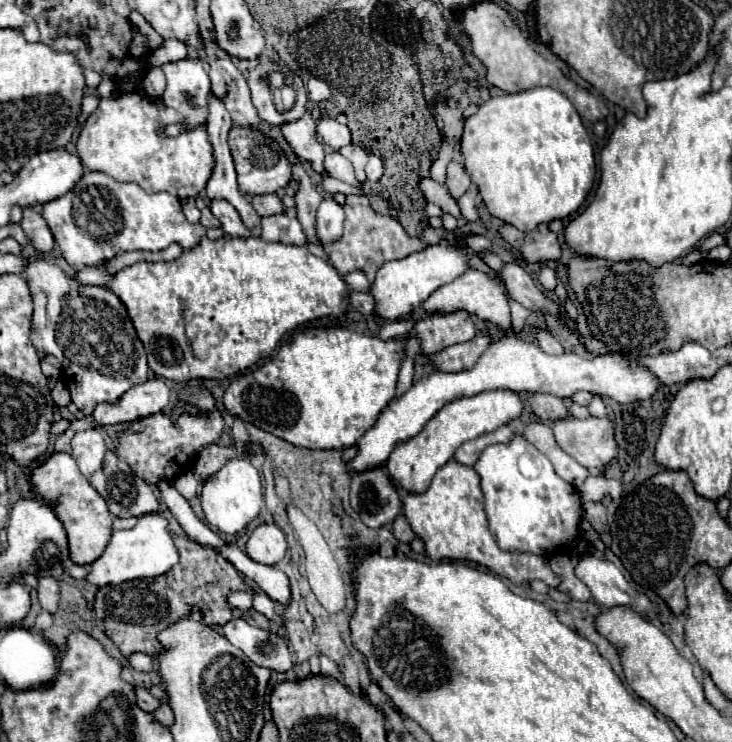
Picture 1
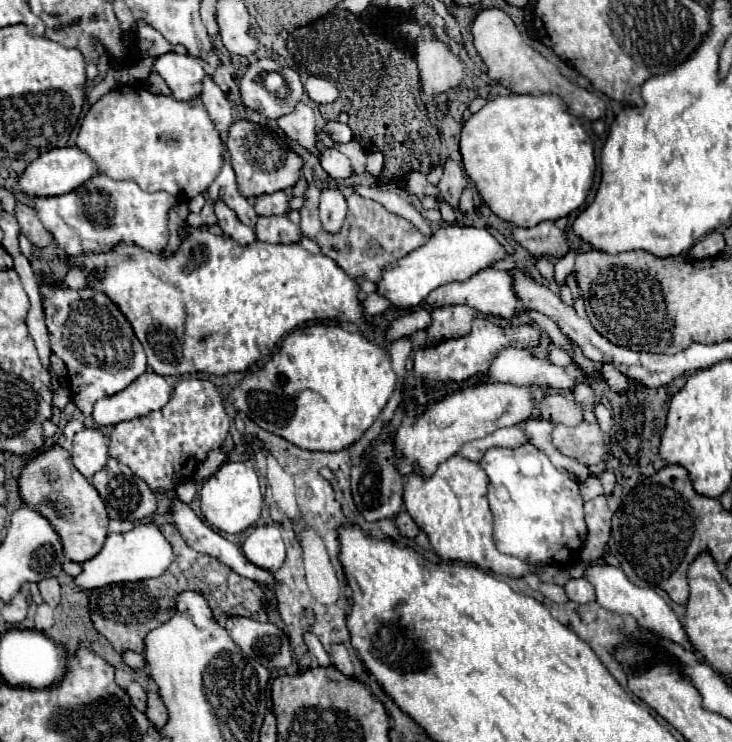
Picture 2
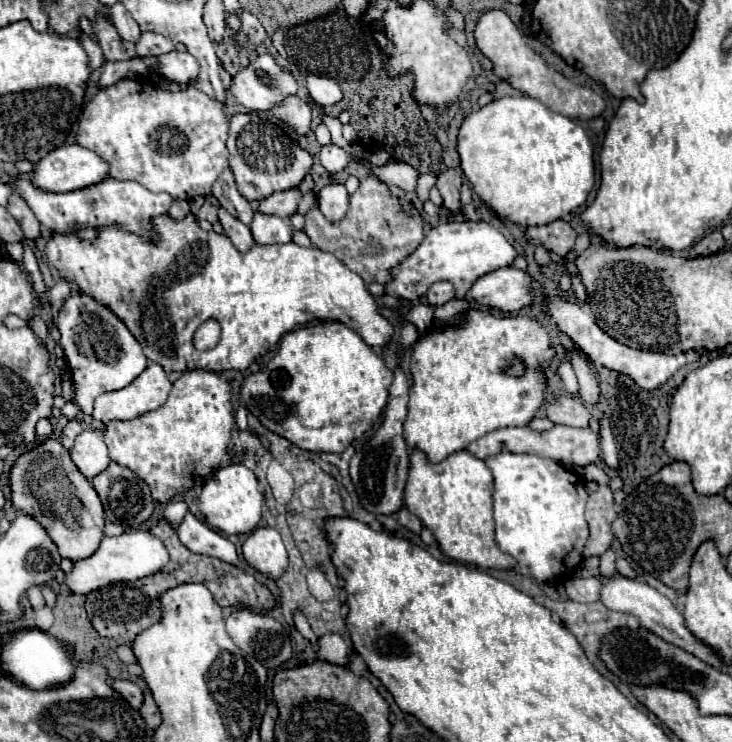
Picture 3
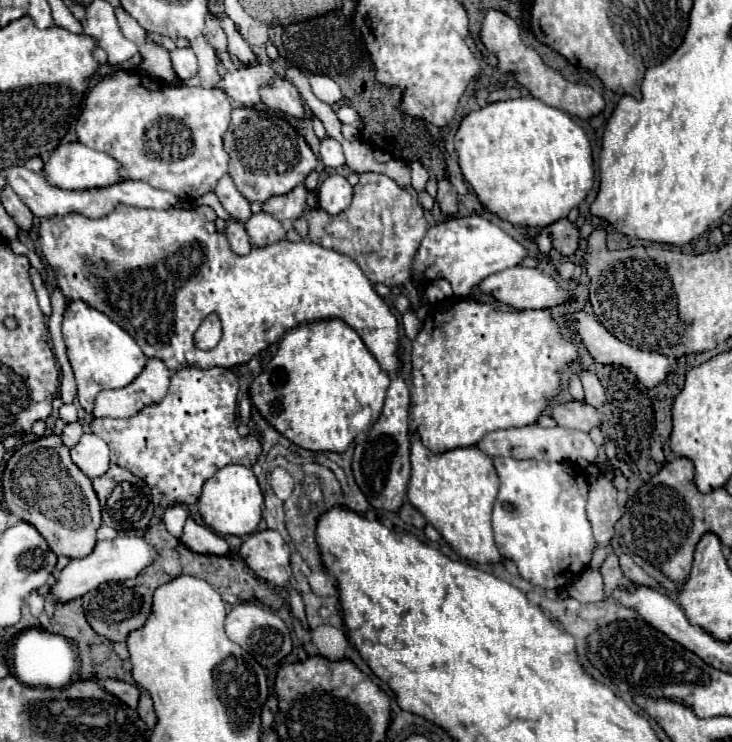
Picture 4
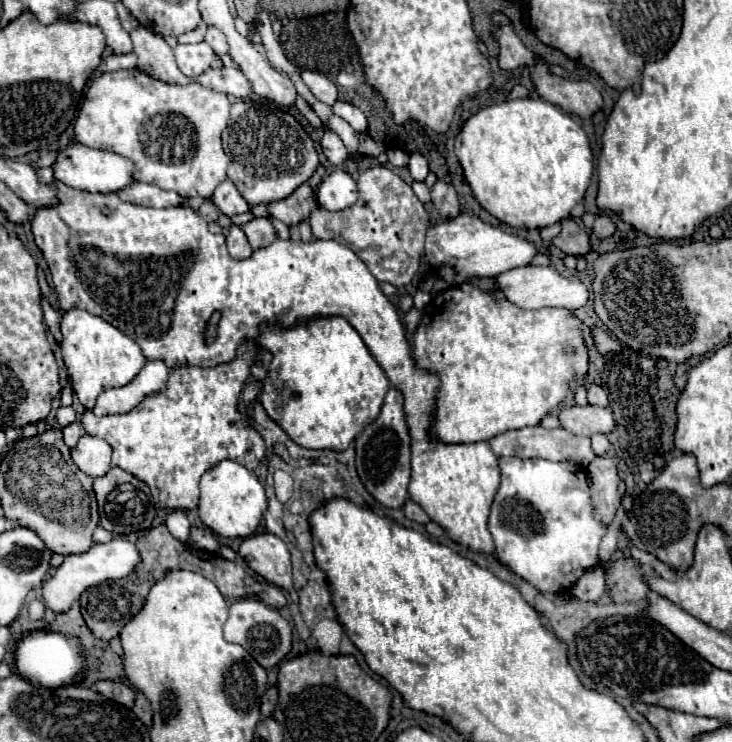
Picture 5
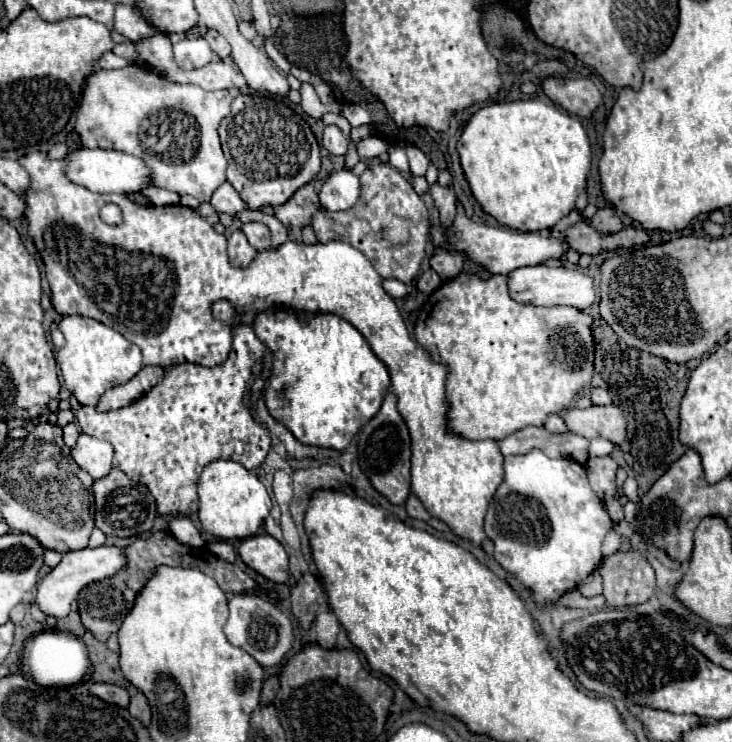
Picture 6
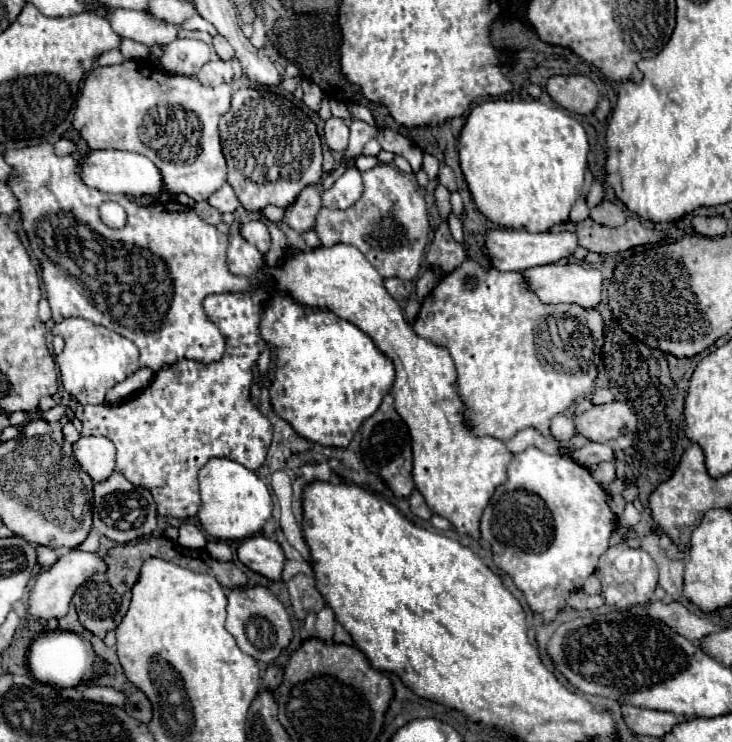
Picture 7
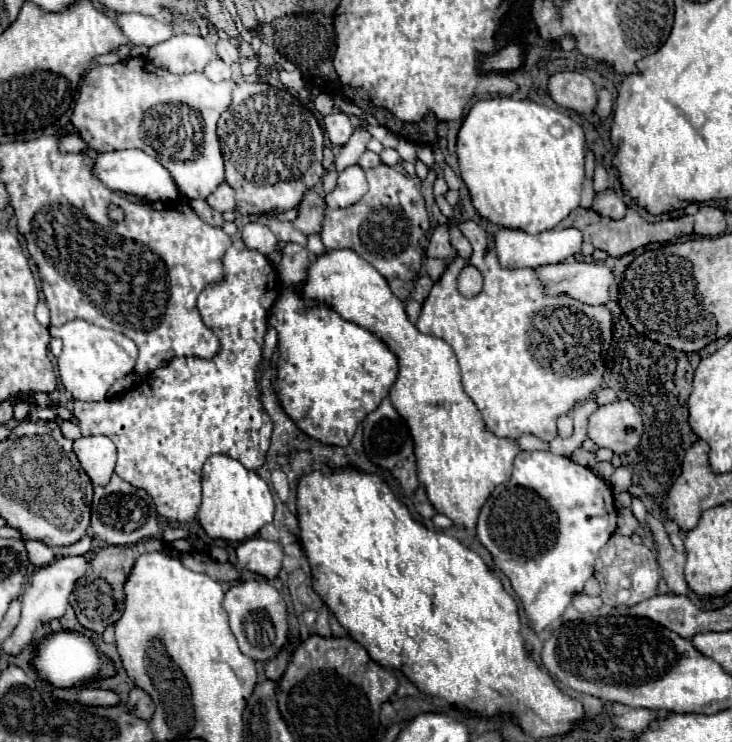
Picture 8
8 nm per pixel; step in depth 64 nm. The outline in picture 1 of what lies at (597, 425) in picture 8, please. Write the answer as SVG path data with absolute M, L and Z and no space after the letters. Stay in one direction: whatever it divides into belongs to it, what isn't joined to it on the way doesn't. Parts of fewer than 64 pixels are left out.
M534 394L530 400L532 412L542 420L542 422L554 422L554 420L566 420L572 418L568 406L564 404L562 398L552 396L552 394Z

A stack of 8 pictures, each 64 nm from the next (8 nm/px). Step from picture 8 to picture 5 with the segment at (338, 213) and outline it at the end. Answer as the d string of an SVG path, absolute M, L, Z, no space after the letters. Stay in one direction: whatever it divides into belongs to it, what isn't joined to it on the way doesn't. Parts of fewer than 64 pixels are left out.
M378 164L360 172L358 200L354 206L340 212L316 208L310 216L310 226L316 240L336 240L352 248L378 282L390 282L398 288L404 288L412 282L420 268L428 214L424 204L412 192L412 186L388 166Z

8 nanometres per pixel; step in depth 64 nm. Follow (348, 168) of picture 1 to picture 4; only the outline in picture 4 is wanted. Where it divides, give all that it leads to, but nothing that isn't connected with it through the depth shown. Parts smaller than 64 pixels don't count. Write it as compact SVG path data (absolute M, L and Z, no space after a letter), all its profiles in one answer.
M324 138L322 144L320 144L320 156L322 156L322 162L328 166L328 168L342 168L344 166L344 152L342 152L342 146L338 140L334 138Z

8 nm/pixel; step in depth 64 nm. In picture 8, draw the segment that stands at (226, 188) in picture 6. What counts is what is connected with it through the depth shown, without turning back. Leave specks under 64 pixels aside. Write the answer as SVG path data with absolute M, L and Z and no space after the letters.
M222 182L222 184L216 188L216 192L212 192L212 194L206 198L206 202L208 202L214 210L218 210L218 212L226 212L226 210L234 210L234 208L236 208L234 190L232 190L226 182Z

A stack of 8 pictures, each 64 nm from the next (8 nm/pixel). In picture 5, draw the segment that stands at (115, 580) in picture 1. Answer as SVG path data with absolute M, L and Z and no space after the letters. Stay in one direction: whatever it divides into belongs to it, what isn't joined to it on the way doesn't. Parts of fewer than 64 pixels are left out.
M112 538L106 544L94 544L84 554L68 554L64 556L64 562L56 568L54 576L42 584L42 598L44 606L54 610L54 614L64 614L70 610L70 606L80 598L80 594L96 584L102 584L106 580L118 580L134 572L136 564L140 562L140 554L136 546L124 538Z

